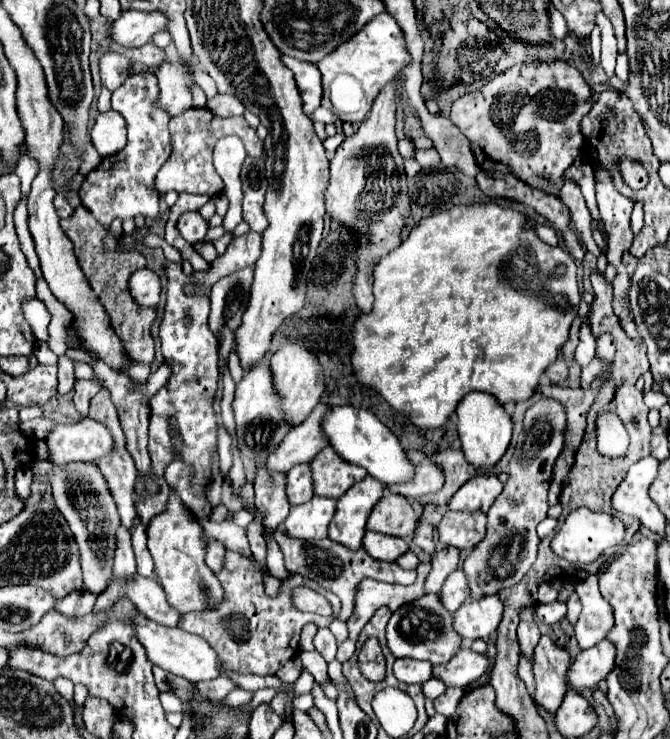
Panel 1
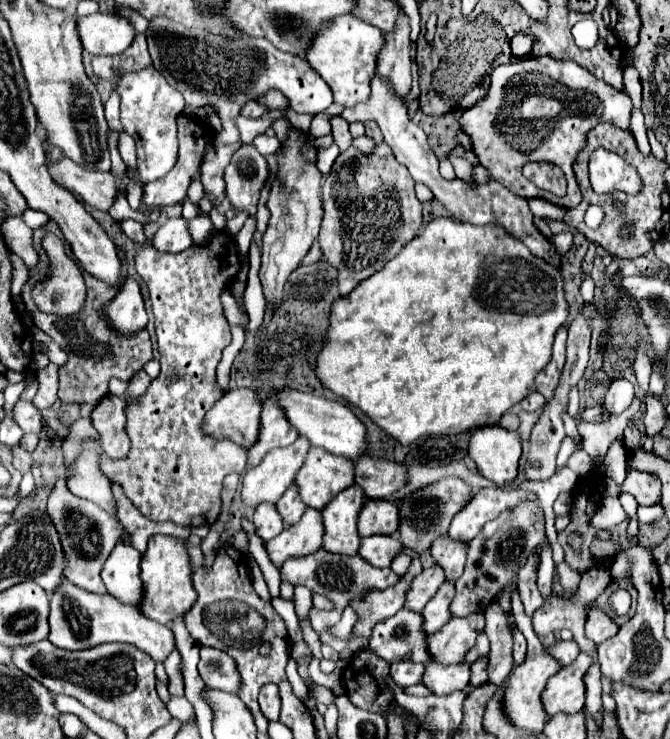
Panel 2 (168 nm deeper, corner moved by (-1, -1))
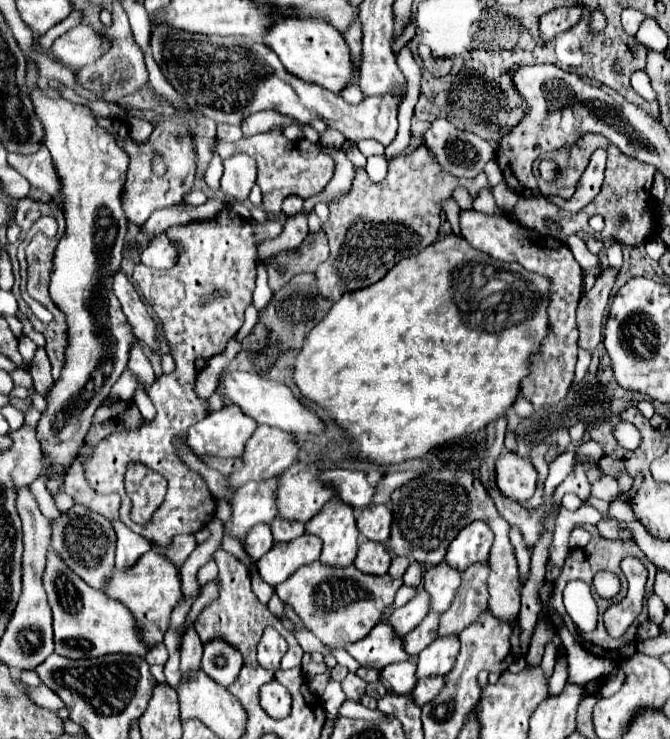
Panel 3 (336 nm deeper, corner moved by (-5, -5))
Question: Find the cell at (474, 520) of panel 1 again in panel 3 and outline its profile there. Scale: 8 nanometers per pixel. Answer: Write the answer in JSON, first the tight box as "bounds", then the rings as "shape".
{"bounds":[424,561,462,613],"shape":[[[446,561],[430,567],[424,573],[424,589],[432,597],[430,609],[436,613],[444,613],[450,607],[452,597],[456,595],[456,589],[460,587],[460,581],[462,581],[462,573],[450,567]]]}

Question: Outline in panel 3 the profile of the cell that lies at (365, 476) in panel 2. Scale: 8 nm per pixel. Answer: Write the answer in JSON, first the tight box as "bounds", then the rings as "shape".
{"bounds":[324,469,376,511],"shape":[[[336,469],[324,473],[324,481],[334,485],[338,489],[338,497],[360,511],[362,507],[370,505],[376,495],[376,485],[368,483],[366,475],[362,471],[350,471],[350,469]]]}

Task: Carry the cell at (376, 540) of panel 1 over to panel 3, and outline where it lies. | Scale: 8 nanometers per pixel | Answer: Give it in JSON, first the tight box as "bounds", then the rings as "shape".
{"bounds":[354,541,390,575],"shape":[[[364,541],[358,549],[358,557],[354,561],[354,565],[362,571],[362,573],[372,573],[372,575],[384,575],[388,573],[390,567],[390,553],[386,549],[384,543],[376,543],[376,541]]]}

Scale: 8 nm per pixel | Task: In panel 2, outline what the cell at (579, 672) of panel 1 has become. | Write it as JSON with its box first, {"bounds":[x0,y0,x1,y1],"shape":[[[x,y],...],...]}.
{"bounds":[542,653,590,721],"shape":[[[580,653],[578,659],[560,669],[544,687],[542,703],[546,711],[546,721],[558,713],[578,713],[584,707],[584,673],[590,667],[590,657]]]}

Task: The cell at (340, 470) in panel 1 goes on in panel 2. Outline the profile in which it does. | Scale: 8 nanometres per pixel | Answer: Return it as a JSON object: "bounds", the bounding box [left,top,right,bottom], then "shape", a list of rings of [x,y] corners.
{"bounds":[294,447,352,509],"shape":[[[310,447],[308,457],[296,473],[294,485],[306,507],[322,509],[342,489],[352,485],[352,461],[336,457],[326,449]]]}

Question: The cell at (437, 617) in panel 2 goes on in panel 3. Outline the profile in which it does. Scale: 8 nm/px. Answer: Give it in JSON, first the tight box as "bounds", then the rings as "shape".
{"bounds":[404,611,440,657],"shape":[[[430,611],[424,621],[416,629],[412,629],[408,637],[404,637],[404,647],[408,649],[408,653],[412,653],[412,657],[418,657],[418,653],[438,637],[438,621],[440,615]]]}

